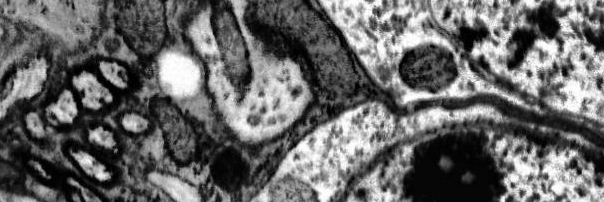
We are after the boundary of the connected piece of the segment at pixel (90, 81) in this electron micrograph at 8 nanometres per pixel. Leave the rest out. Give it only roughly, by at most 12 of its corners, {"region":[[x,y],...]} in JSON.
{"region":[[91,69],[71,75],[81,107],[105,113],[115,91]]}

